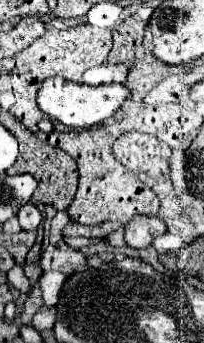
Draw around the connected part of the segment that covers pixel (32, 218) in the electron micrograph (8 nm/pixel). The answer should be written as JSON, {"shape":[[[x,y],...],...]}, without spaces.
{"shape":[[[28,202],[26,206],[20,208],[18,220],[20,220],[20,226],[22,226],[22,228],[26,228],[26,230],[36,230],[38,224],[40,224],[40,220],[42,220],[42,214],[40,214],[40,210],[38,210],[32,202]]]}

